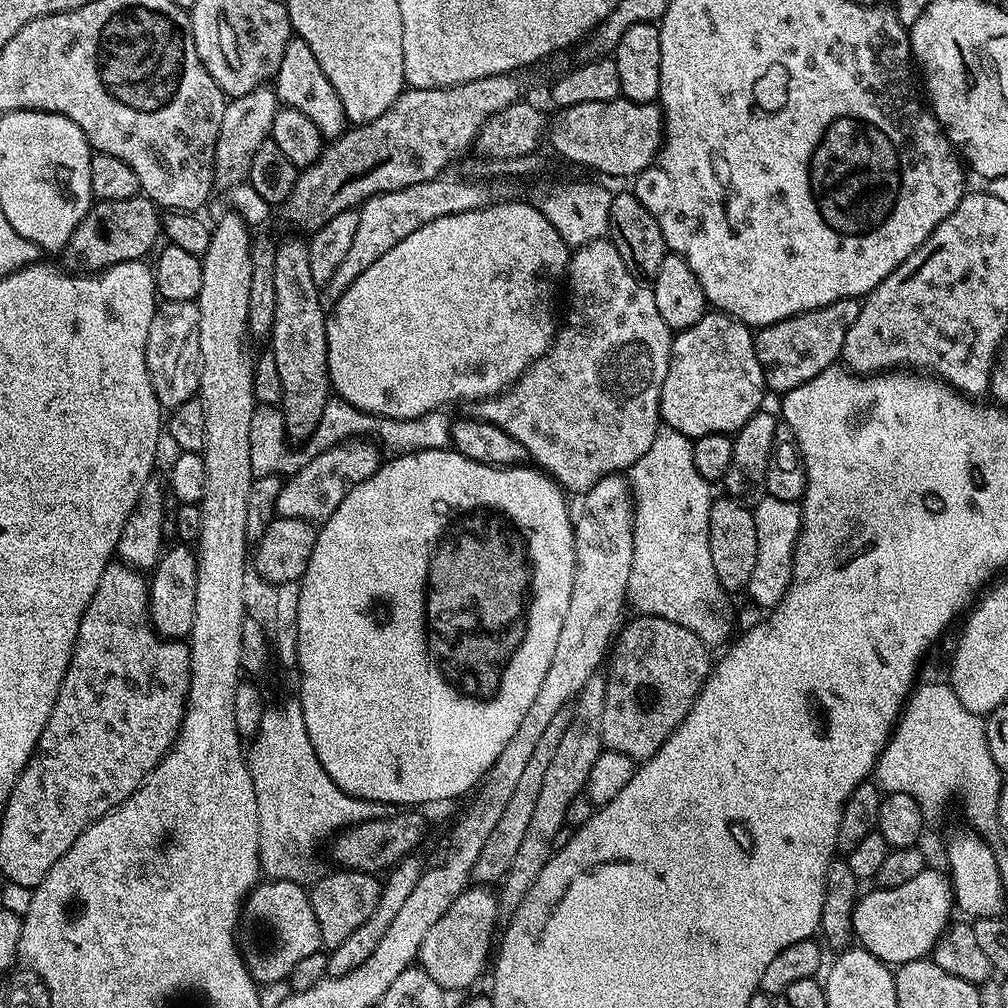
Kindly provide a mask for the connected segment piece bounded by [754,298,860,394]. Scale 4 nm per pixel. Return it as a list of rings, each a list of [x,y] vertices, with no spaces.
[[[839,300],[830,302],[812,312],[799,312],[785,320],[759,329],[755,333],[756,353],[762,366],[764,386],[769,393],[783,394],[802,386],[802,382],[810,382],[822,370],[833,367],[840,360],[842,342],[846,338],[846,330],[858,318],[860,300]]]

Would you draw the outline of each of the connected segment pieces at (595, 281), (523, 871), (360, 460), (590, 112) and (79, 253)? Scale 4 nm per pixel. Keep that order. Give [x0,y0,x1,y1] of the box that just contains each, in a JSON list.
[[471,239,674,494],[498,674,606,918],[276,439,381,522],[546,99,664,178],[63,194,162,274]]

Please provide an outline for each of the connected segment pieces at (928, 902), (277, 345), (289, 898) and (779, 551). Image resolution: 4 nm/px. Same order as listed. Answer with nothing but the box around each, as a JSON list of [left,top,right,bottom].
[[853,867,954,966],[270,235,330,442],[238,880,321,986],[746,494,801,610]]

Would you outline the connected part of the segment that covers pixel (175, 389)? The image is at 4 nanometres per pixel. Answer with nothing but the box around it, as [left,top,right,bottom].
[146,300,200,410]

